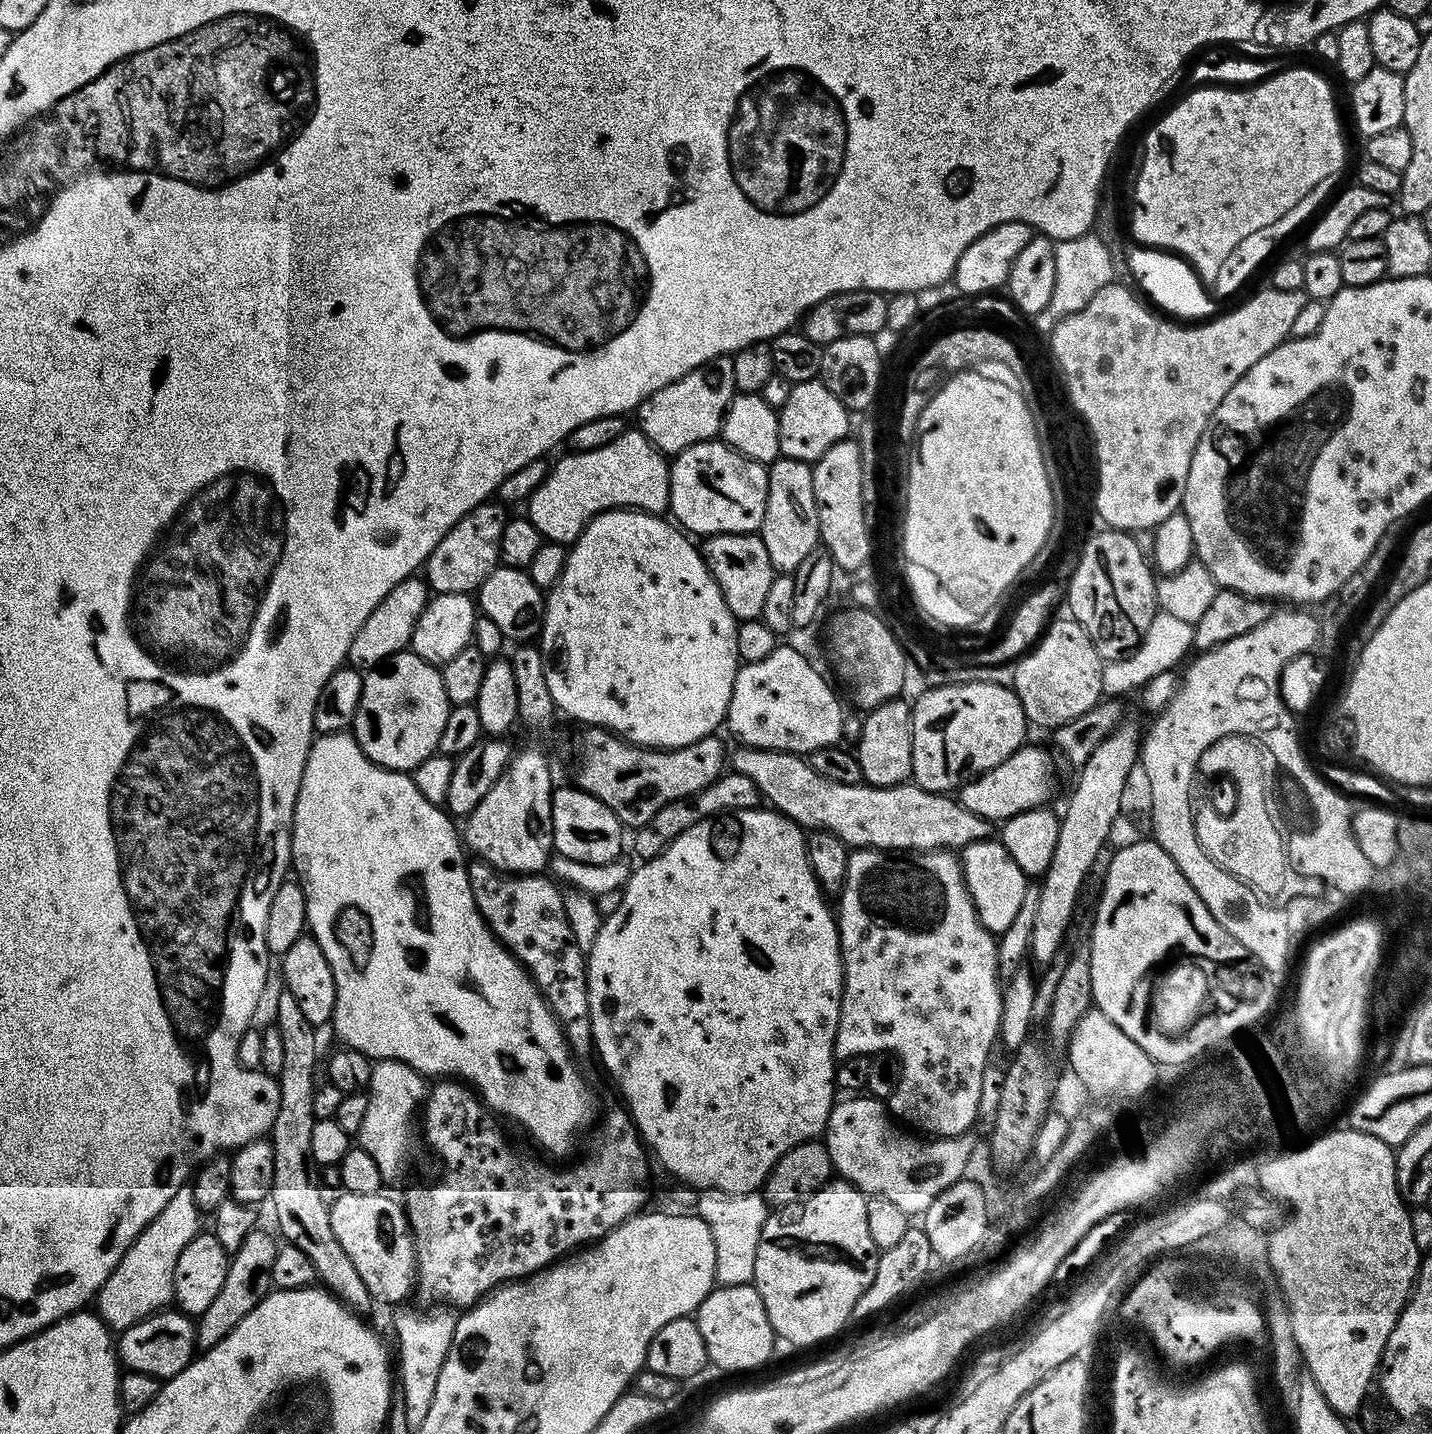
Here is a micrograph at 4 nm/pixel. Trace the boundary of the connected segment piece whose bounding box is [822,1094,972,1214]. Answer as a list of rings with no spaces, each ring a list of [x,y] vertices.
[[[856,1094],[851,1098],[853,1100],[844,1100],[841,1104],[840,1101],[833,1103],[822,1140],[835,1171],[861,1192],[868,1196],[890,1198],[890,1202],[905,1210],[922,1214],[930,1202],[942,1194],[942,1190],[965,1179],[967,1172],[964,1171],[972,1156],[971,1135],[965,1134],[959,1138],[921,1138],[905,1130],[893,1119],[885,1101],[867,1094]]]

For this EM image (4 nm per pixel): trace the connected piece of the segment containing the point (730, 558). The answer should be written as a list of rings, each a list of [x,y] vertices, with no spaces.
[[[720,532],[717,536],[709,536],[703,541],[702,555],[714,582],[722,590],[722,598],[730,614],[740,622],[759,621],[762,605],[766,603],[766,593],[770,590],[770,582],[774,575],[770,554],[761,536],[750,532]]]

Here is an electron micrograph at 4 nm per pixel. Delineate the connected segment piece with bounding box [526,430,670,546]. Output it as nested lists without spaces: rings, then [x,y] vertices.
[[[625,430],[621,436],[614,438],[614,442],[610,442],[610,446],[602,446],[598,450],[590,450],[589,452],[573,452],[571,454],[564,454],[557,464],[551,465],[548,476],[542,482],[542,486],[538,486],[538,490],[534,490],[534,494],[529,496],[526,501],[527,519],[532,521],[532,525],[540,531],[541,537],[545,541],[553,544],[563,544],[565,546],[571,545],[584,533],[584,527],[588,525],[596,516],[602,512],[610,512],[613,510],[639,510],[641,512],[651,512],[653,514],[664,514],[669,511],[670,505],[668,499],[670,498],[670,464],[666,459],[665,453],[659,452],[646,437],[641,434],[639,430]]]

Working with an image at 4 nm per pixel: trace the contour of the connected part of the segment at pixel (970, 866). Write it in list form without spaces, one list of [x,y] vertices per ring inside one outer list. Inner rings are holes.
[[[996,838],[968,844],[959,853],[958,863],[964,871],[964,885],[982,926],[993,934],[1004,932],[1018,915],[1022,898],[1030,887],[1029,877],[1020,869],[1018,862],[1010,858],[1006,846]]]

